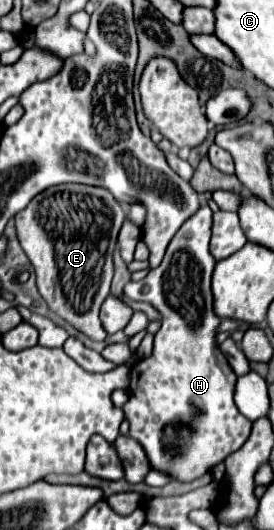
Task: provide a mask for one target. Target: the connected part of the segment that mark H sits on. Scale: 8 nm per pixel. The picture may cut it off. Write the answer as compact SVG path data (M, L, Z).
M204 203L204 205L198 209L198 213L192 215L192 217L180 227L180 231L174 235L174 239L170 241L170 245L168 245L168 249L166 249L166 255L164 255L162 263L160 263L156 269L150 269L148 275L146 275L142 281L136 281L136 283L130 281L130 283L124 285L124 295L126 295L126 297L130 297L130 299L134 299L134 301L148 301L152 307L156 307L156 309L160 311L160 315L162 315L164 319L162 319L160 331L158 331L156 337L154 337L154 351L152 351L152 355L150 355L148 359L138 361L138 363L132 367L130 387L128 387L130 399L124 403L122 411L124 411L126 421L130 423L130 437L136 439L136 441L142 445L142 449L146 451L146 457L148 457L148 461L150 461L150 467L156 469L156 471L160 471L160 473L170 475L174 481L180 481L180 483L194 481L194 479L202 477L204 473L208 473L214 465L222 463L230 453L238 451L238 449L244 445L244 441L248 439L250 429L252 429L252 421L246 419L246 417L236 409L236 405L234 405L234 399L232 399L232 397L234 397L236 375L234 375L234 371L230 369L226 357L222 355L222 351L218 349L218 345L216 345L216 341L214 341L214 337L216 337L216 327L218 327L220 319L214 315L214 309L212 309L212 291L210 291L210 277L212 277L212 271L214 271L214 265L216 265L214 257L210 257L210 251L208 251L210 227L212 227L212 211L210 211L210 207Z

